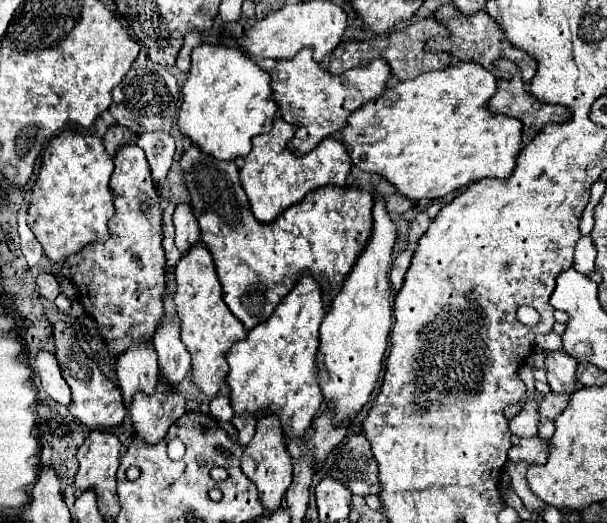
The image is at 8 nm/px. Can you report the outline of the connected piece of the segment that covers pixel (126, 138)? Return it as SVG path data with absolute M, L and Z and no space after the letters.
M116 124L116 126L108 128L108 132L104 134L104 146L106 146L108 154L114 158L122 144L136 144L136 138L138 136L132 130L126 130L126 128Z

